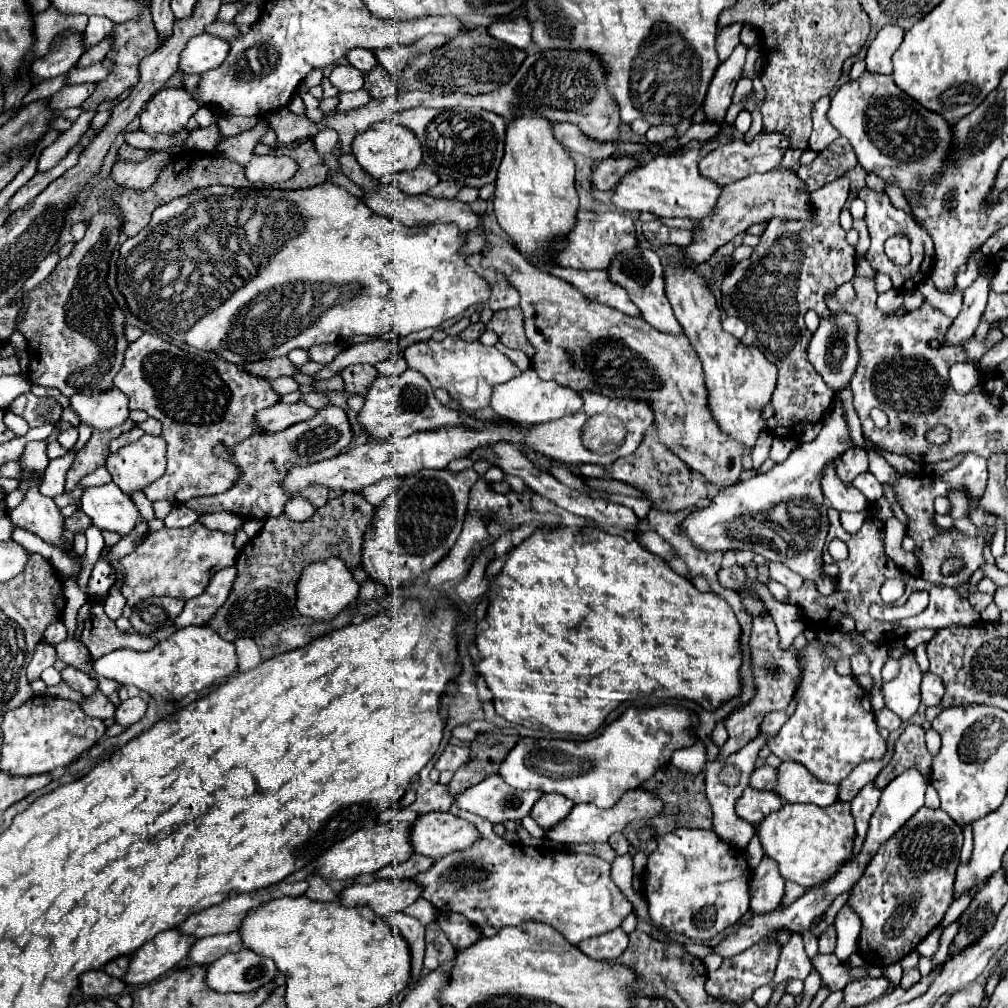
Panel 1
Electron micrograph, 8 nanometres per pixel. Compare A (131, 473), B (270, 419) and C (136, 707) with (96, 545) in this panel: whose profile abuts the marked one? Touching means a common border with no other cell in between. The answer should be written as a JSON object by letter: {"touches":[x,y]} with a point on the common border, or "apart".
{"A":"apart","B":"apart","C":"apart"}

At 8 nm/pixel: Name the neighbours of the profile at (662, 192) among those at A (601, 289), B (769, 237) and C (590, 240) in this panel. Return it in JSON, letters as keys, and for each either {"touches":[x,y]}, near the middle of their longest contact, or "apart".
{"A":"apart","B":"apart","C":{"touches":[624,211]}}

